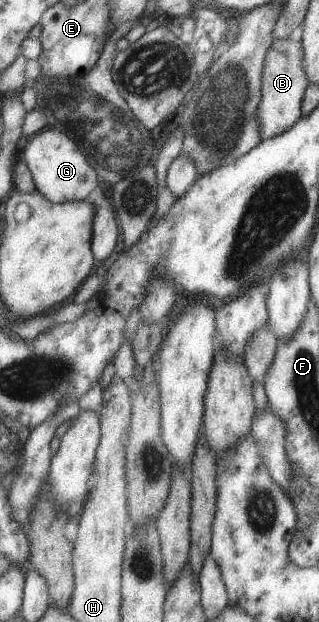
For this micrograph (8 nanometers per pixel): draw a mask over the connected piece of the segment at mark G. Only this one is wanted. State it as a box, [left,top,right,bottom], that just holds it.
[21,127,98,202]

